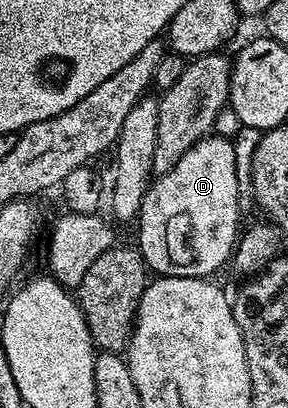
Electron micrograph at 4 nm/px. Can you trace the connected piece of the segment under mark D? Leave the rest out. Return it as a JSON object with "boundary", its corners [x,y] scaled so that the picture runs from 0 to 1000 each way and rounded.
{"boundary":[[[750,336],[688,343],[590,422],[517,453],[500,480],[479,527],[479,610],[500,650],[545,674],[722,681],[809,630],[819,551],[833,544],[833,436],[819,429],[816,363]]]}

